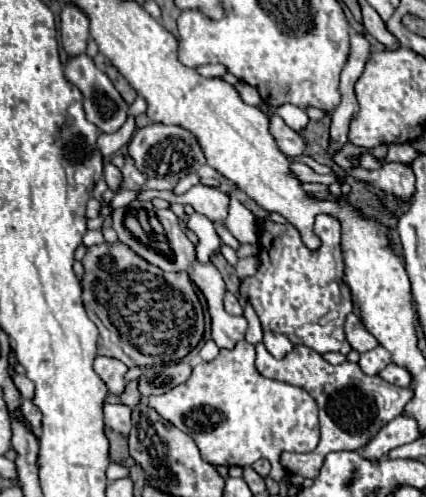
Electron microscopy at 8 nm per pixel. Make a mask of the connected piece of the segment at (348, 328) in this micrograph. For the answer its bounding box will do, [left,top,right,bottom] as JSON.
[345,312,379,354]

